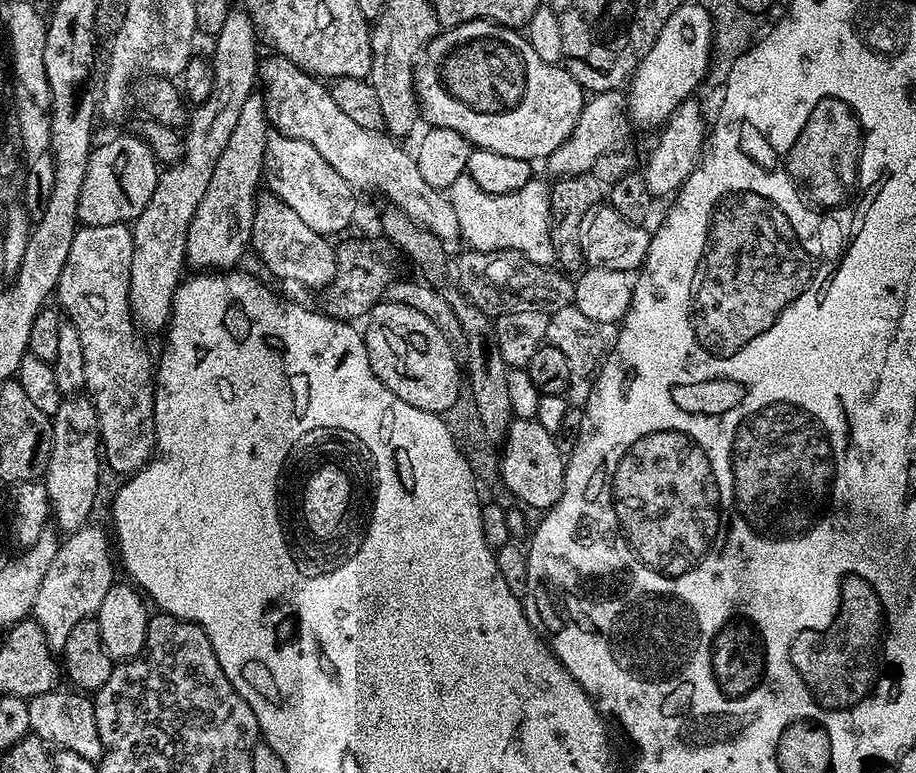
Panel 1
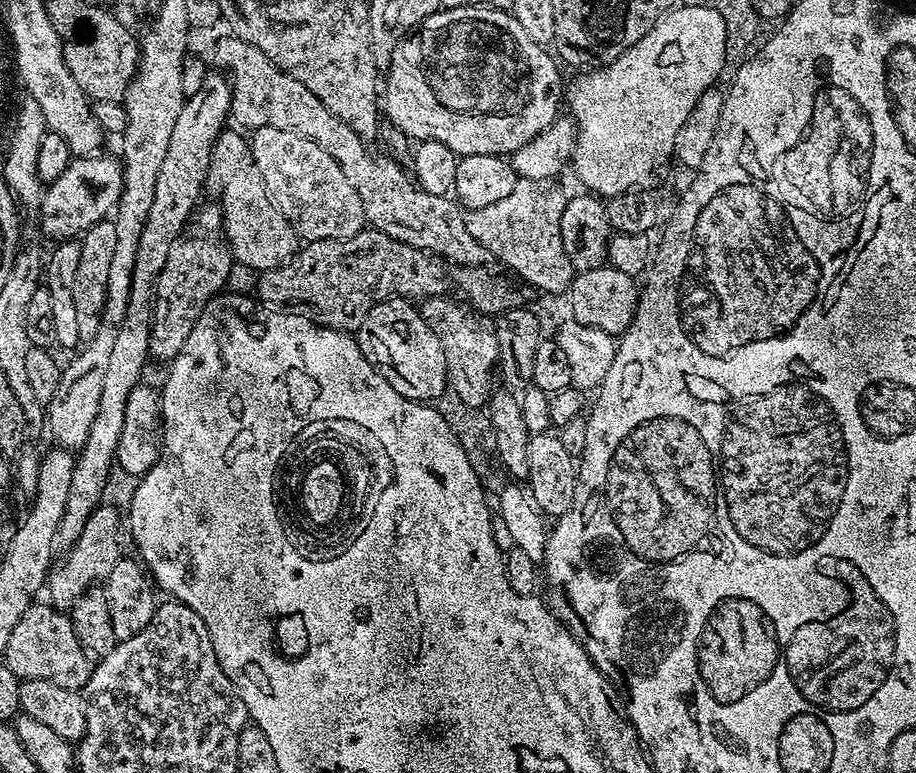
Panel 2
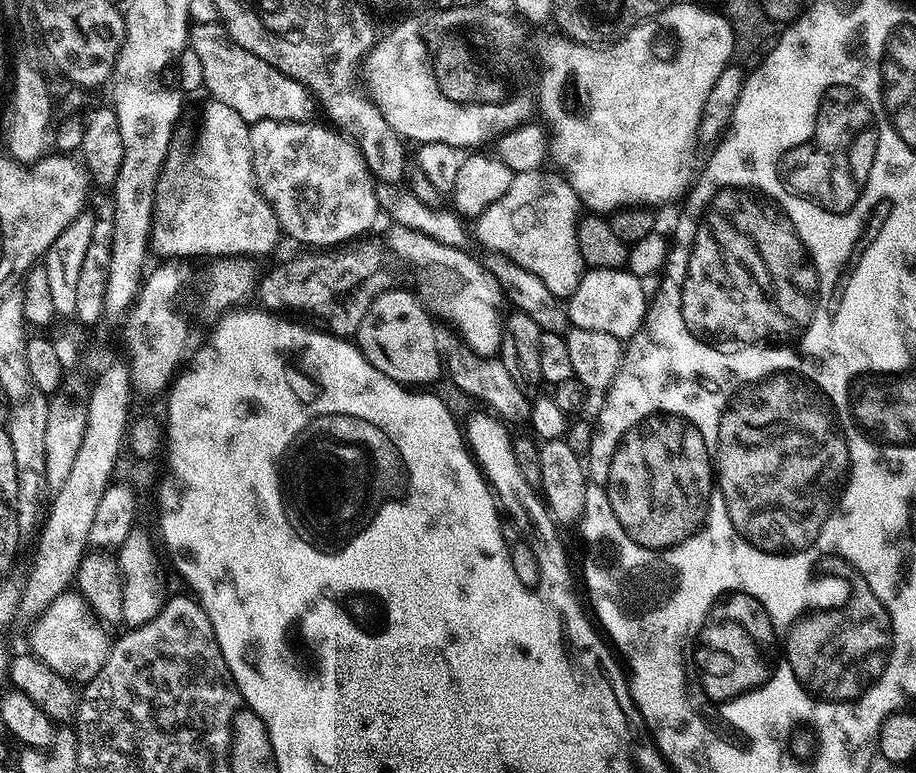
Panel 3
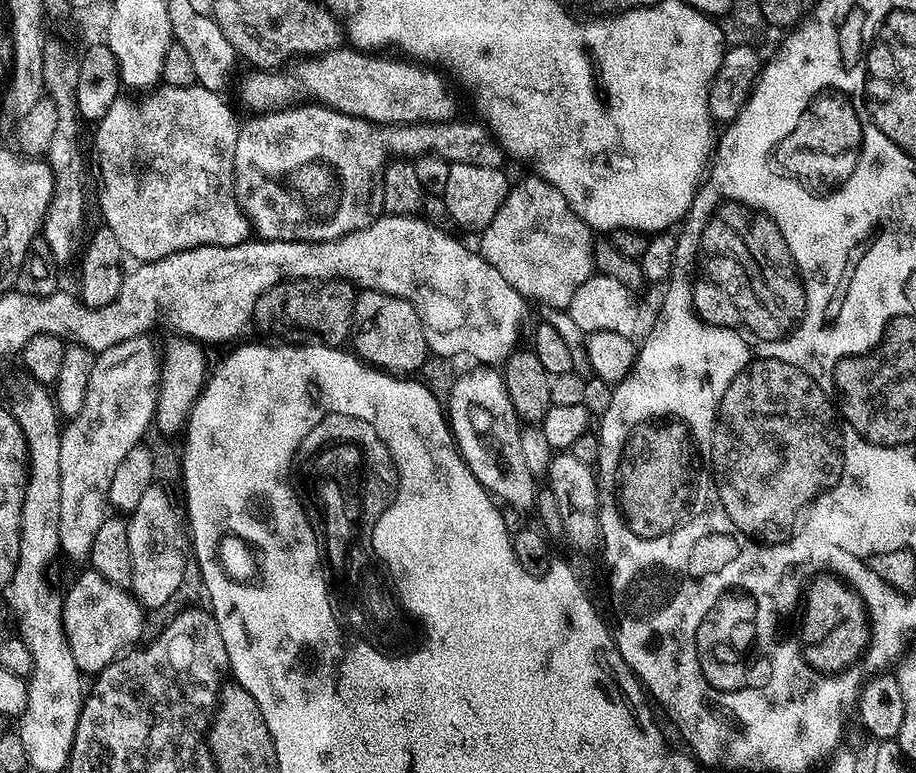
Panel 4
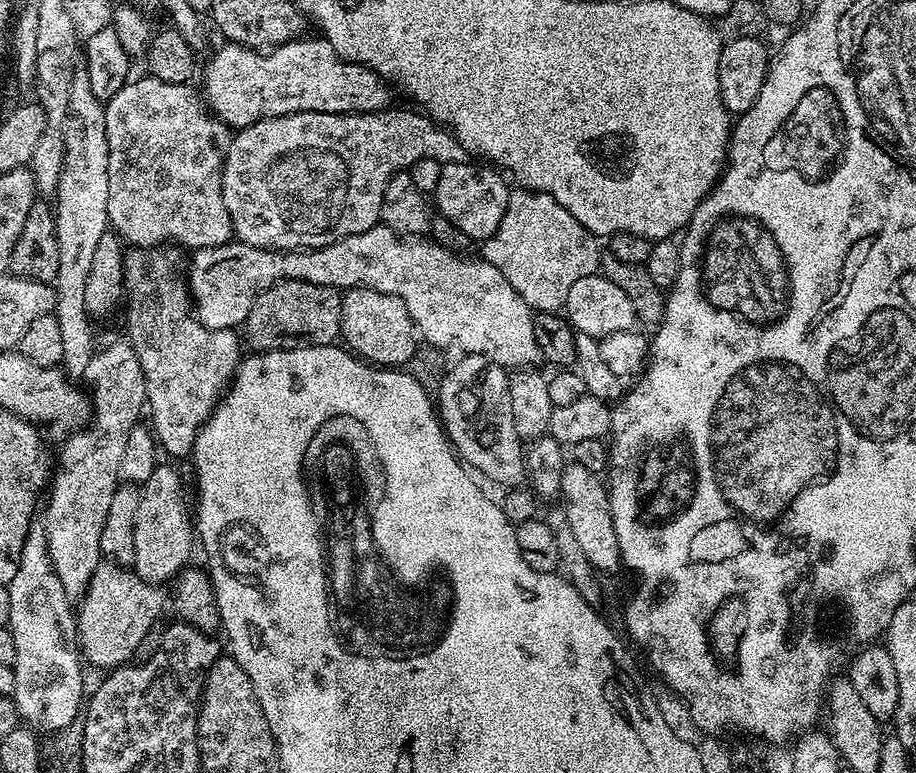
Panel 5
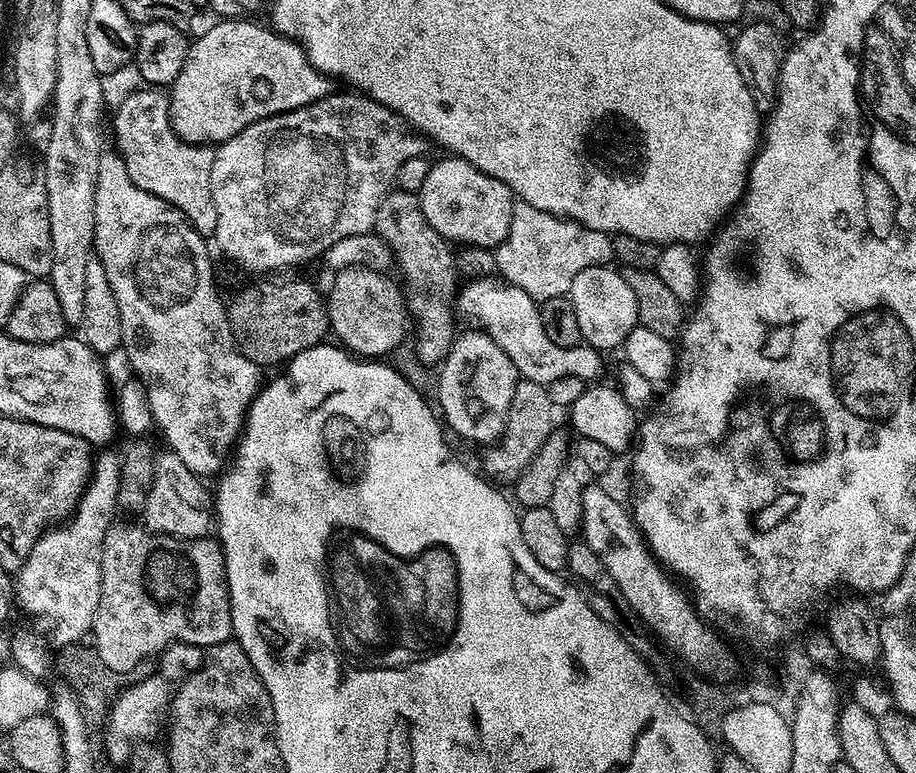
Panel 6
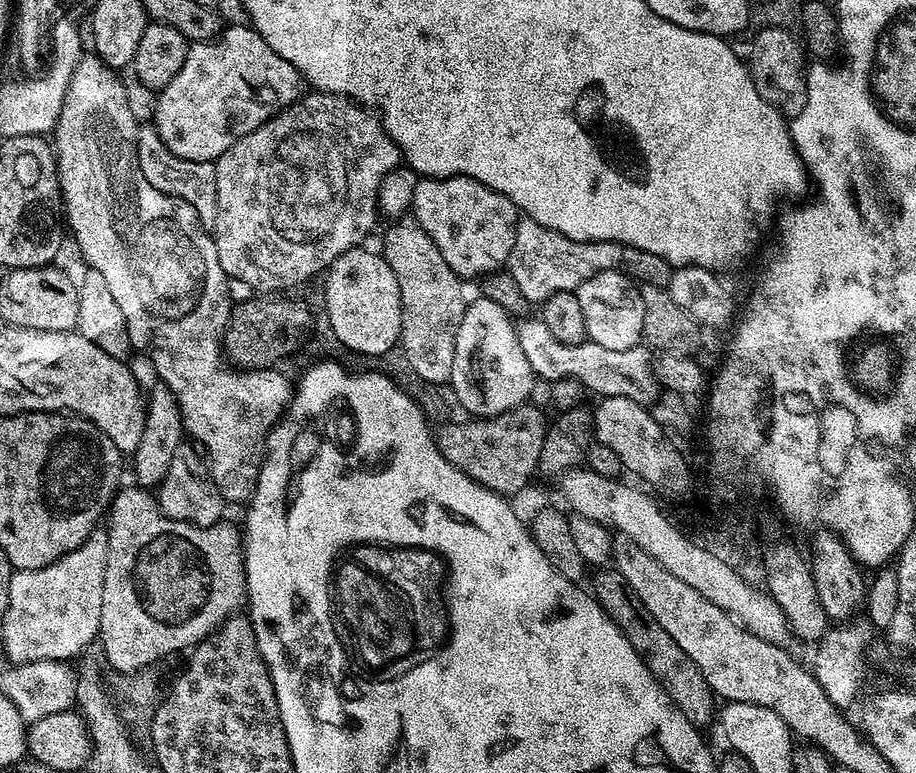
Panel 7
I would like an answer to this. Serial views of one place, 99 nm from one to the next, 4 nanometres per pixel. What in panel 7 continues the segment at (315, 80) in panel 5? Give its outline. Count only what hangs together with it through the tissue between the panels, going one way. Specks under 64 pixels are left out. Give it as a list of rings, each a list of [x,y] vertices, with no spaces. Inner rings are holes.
[[[225,27],[216,39],[193,43],[182,68],[159,89],[154,127],[178,158],[214,162],[281,108],[296,103],[302,95],[300,84],[300,71],[270,50],[255,28]]]

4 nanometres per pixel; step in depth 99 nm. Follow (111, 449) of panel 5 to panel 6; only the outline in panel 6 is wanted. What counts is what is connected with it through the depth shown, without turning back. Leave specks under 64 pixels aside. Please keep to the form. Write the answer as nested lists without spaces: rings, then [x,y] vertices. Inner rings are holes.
[[[104,450],[95,457],[92,478],[88,489],[82,494],[75,512],[59,526],[48,529],[40,536],[34,550],[28,555],[28,561],[20,567],[14,576],[14,600],[24,612],[29,612],[38,623],[44,624],[43,631],[53,645],[79,645],[92,631],[92,623],[98,614],[102,598],[102,546],[106,534],[114,525],[118,516],[118,482],[120,481],[121,453]]]

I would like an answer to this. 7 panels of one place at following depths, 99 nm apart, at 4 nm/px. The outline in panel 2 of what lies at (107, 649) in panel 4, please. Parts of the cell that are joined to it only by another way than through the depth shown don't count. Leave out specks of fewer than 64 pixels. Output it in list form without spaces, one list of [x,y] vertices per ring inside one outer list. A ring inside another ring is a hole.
[[[33,602],[26,610],[26,614],[22,614],[22,618],[18,618],[18,626],[14,626],[14,630],[10,634],[10,642],[6,642],[6,650],[2,653],[3,663],[7,664],[9,670],[19,676],[21,680],[45,680],[54,682],[57,686],[83,690],[94,667],[90,653],[87,648],[80,645],[80,639],[72,625],[71,615],[51,603],[40,603]]]

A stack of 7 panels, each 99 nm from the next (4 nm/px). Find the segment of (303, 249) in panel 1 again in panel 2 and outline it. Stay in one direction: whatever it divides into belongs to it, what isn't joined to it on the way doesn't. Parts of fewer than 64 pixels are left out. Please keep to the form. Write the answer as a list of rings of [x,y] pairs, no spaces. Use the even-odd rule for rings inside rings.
[[[225,130],[216,139],[212,151],[212,161],[208,167],[208,180],[220,188],[219,207],[224,217],[223,235],[237,265],[245,264],[256,268],[257,273],[265,272],[285,264],[298,251],[298,237],[278,206],[269,196],[266,186],[260,177],[258,166],[252,157],[251,143],[245,133]]]

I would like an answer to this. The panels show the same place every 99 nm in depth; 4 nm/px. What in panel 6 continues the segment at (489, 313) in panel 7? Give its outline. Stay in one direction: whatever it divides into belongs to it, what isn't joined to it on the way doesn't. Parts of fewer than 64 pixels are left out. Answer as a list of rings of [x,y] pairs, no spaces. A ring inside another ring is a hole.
[[[468,330],[465,336],[464,333],[457,335],[440,370],[438,401],[443,423],[464,440],[473,440],[479,446],[495,445],[508,427],[510,402],[518,383],[514,362],[506,358],[504,351],[489,336]]]

